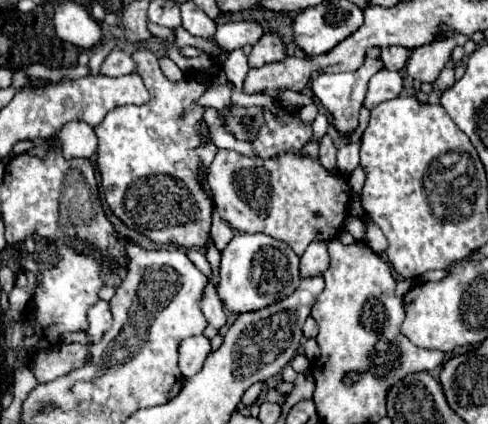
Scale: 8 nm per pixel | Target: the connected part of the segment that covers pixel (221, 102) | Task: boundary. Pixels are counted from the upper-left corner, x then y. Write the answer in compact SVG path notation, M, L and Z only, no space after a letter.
M230 83L212 87L198 99L197 104L205 107L211 106L218 110L223 109L231 104L232 92Z

